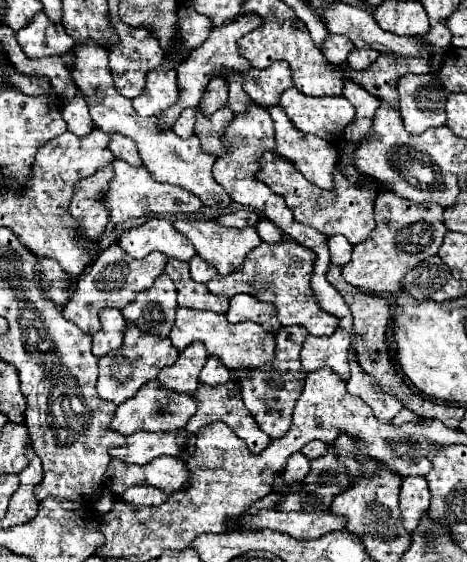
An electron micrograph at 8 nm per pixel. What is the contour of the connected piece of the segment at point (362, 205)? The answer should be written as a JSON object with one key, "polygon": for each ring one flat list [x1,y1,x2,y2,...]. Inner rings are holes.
{"polygon":[[263,154,259,164,261,164,261,170,257,172,257,178,261,182,265,182,275,194,285,198,285,202,293,210,297,222,309,224,311,228,319,230,325,236,343,234,349,240,349,244,365,242,367,236,371,234,371,230,375,228,375,218,373,218,375,190,367,190,361,184,357,184,357,186,349,184,339,168,335,168,335,190,327,192,327,190,319,190,309,180,305,180,305,176,301,172,297,172,297,168,281,156]]}

